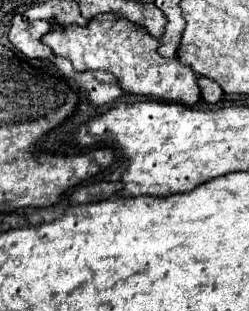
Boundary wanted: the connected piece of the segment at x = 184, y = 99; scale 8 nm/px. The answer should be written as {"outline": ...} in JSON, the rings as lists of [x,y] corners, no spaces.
{"outline":[[[96,16],[86,26],[68,26],[50,30],[42,42],[52,48],[56,56],[68,58],[74,70],[104,70],[116,76],[120,88],[128,94],[156,96],[164,102],[178,102],[194,106],[200,100],[198,76],[178,58],[164,58],[158,54],[158,40],[148,36],[144,28],[130,24],[116,16]]]}

